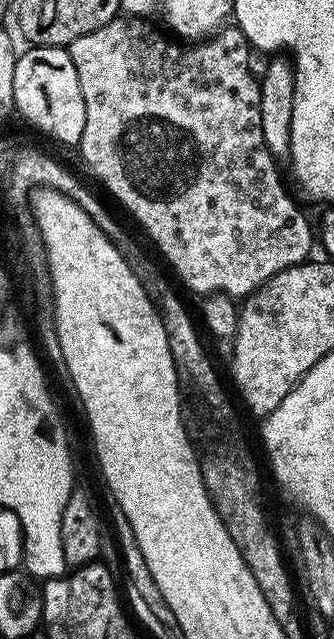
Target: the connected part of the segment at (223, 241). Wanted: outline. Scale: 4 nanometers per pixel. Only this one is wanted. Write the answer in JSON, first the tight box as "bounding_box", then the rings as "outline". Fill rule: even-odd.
{"bounding_box":[67,18,315,298],"outline":[[[118,18],[107,22],[107,26],[99,26],[99,30],[91,30],[91,34],[83,34],[83,38],[75,38],[75,42],[67,45],[75,74],[79,74],[79,90],[83,94],[85,107],[83,138],[79,151],[86,166],[101,179],[102,186],[145,227],[146,234],[157,243],[166,262],[177,271],[178,278],[191,291],[201,292],[200,294],[222,292],[232,298],[248,298],[275,274],[296,264],[306,263],[310,259],[309,251],[313,244],[315,248],[314,225],[313,228],[309,225],[308,218],[289,197],[289,192],[277,173],[278,161],[273,159],[271,150],[267,150],[267,142],[263,142],[263,126],[259,119],[261,86],[251,70],[247,70],[247,58],[251,51],[249,39],[235,26],[226,26],[208,38],[182,42],[180,39],[170,38],[164,31],[161,33],[159,29],[152,28],[149,22],[145,18]]]}

